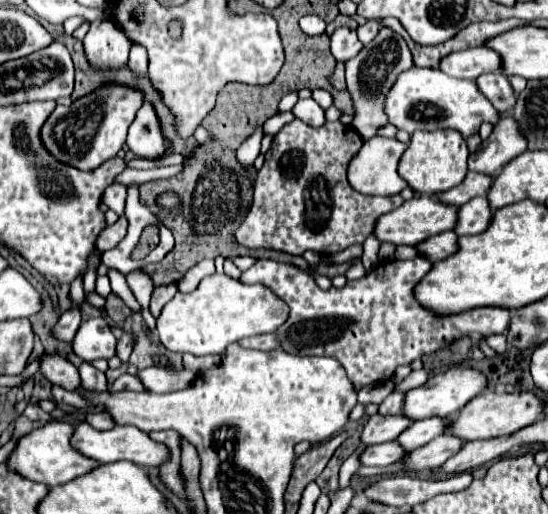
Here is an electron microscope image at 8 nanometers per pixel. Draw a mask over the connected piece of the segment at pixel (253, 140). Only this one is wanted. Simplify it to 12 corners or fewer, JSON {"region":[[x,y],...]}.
{"region":[[262,128],[236,150],[236,160],[250,170],[260,154]]}

